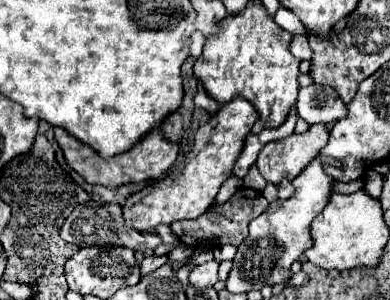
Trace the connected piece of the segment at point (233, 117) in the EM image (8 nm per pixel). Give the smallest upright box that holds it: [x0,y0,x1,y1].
[123,97,257,231]

